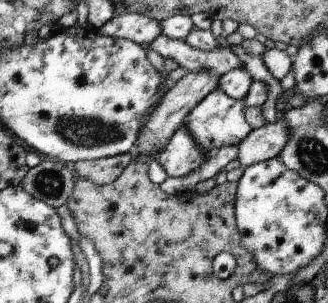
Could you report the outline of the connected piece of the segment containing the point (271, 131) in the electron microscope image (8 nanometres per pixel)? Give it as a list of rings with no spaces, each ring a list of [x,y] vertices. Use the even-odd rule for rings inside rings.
[[[279,120],[251,129],[250,134],[237,146],[236,160],[242,168],[277,157],[288,140],[286,124]]]

